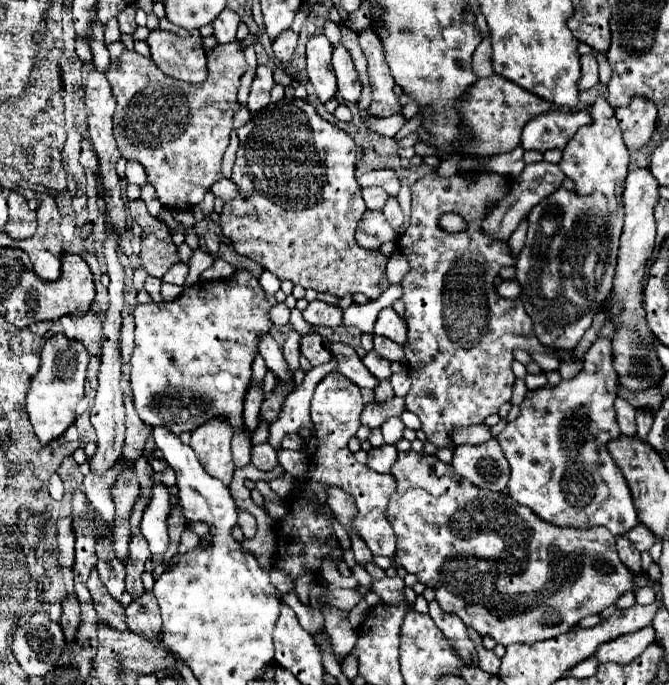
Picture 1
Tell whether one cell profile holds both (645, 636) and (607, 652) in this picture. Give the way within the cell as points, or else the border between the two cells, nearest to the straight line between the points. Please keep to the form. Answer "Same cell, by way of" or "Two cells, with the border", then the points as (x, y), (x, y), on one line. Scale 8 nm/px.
Same cell, by way of (627, 648)

